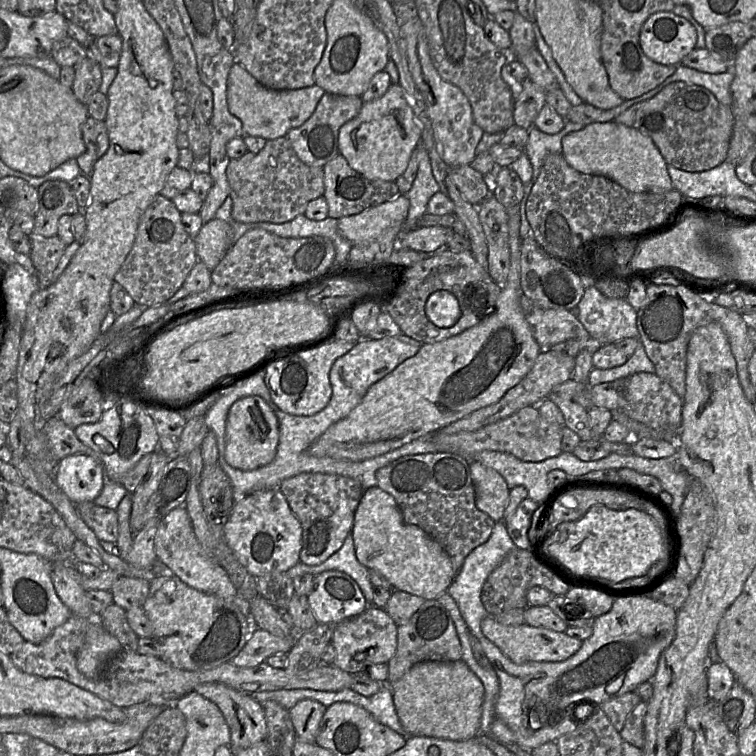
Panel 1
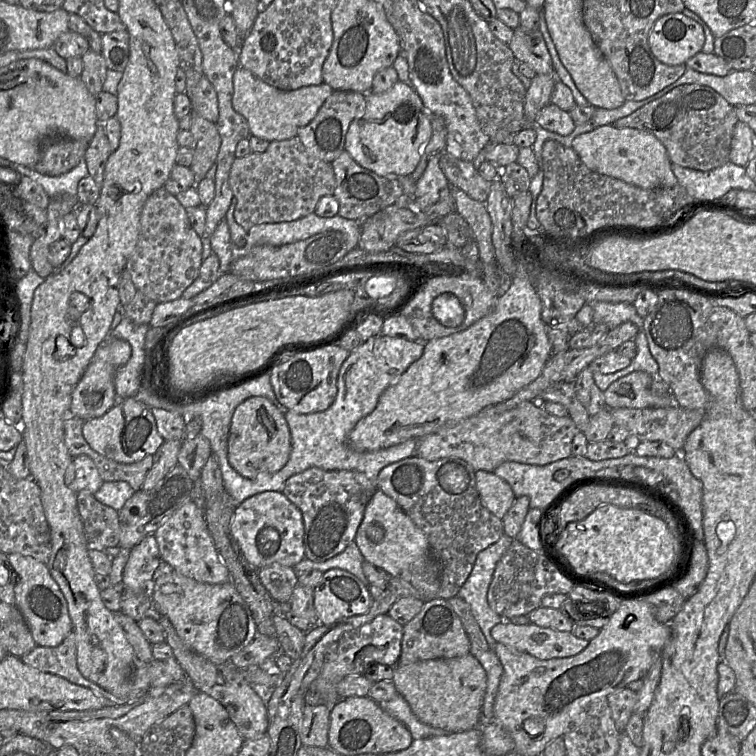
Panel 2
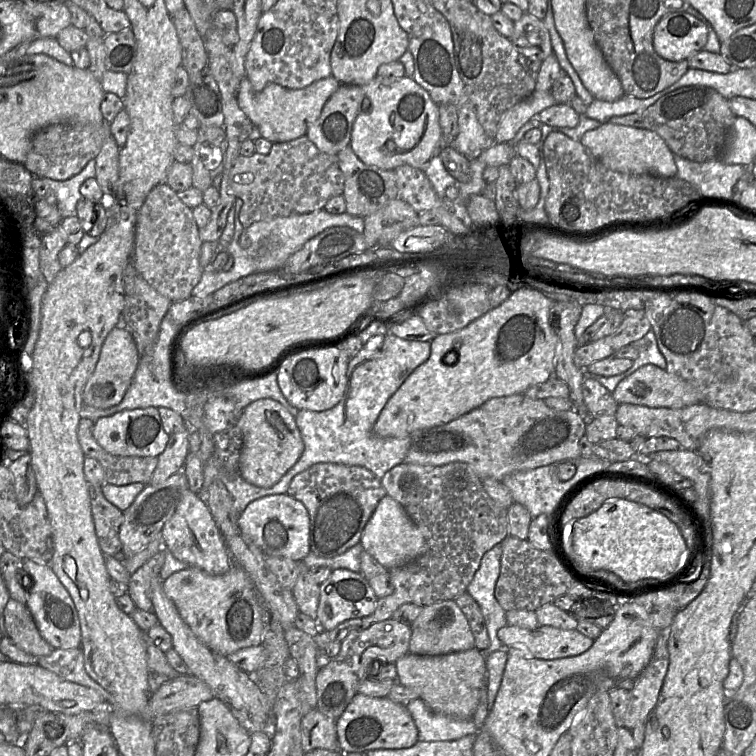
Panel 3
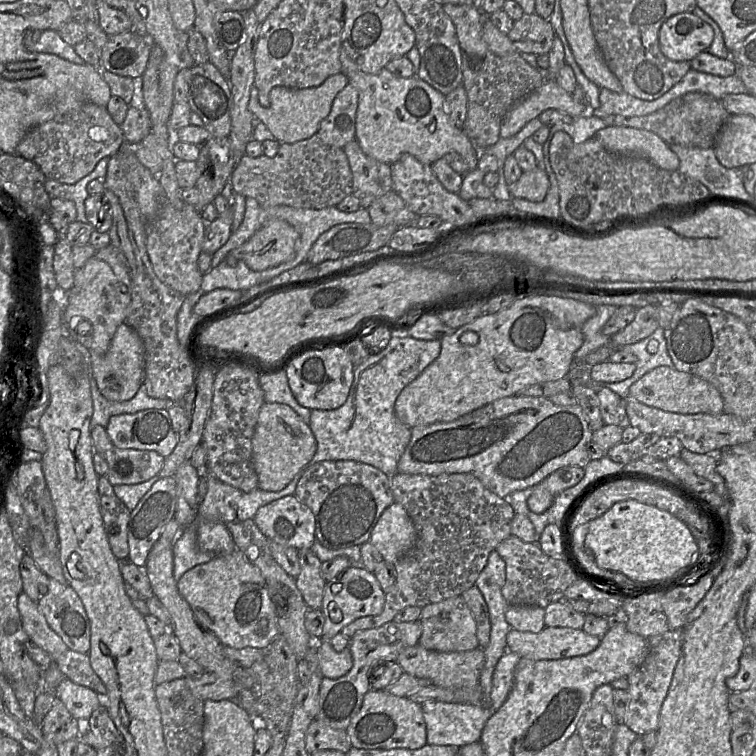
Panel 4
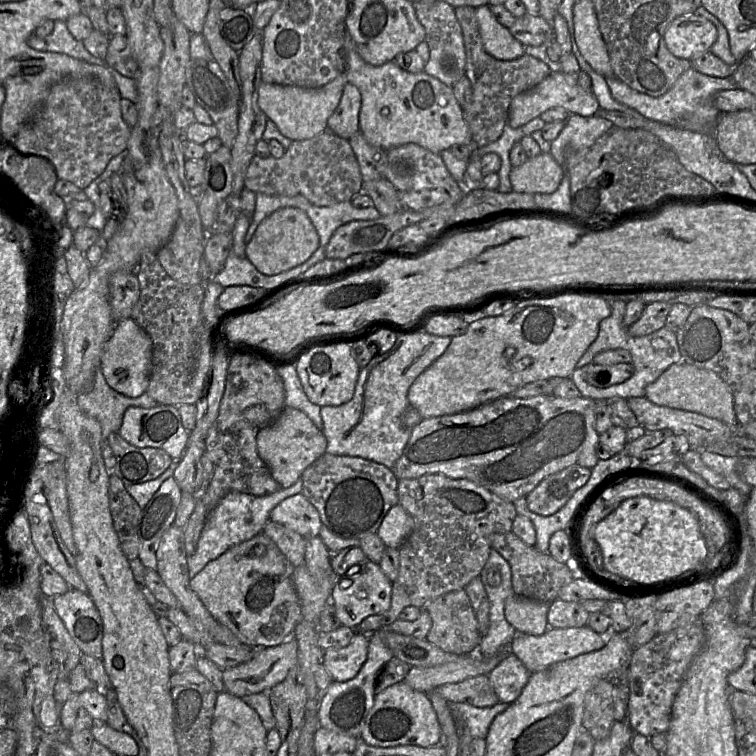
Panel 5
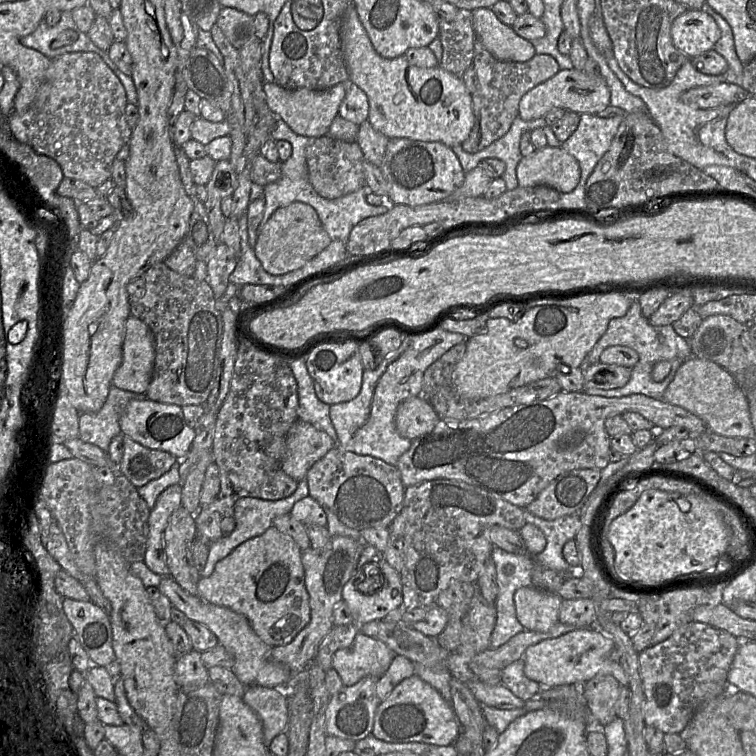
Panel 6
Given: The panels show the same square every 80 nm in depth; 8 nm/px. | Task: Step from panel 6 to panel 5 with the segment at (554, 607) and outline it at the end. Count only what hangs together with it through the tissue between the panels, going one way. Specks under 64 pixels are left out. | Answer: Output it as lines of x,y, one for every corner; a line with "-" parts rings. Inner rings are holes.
514,594
507,598
505,618
518,633
540,636
550,628
547,621
550,604

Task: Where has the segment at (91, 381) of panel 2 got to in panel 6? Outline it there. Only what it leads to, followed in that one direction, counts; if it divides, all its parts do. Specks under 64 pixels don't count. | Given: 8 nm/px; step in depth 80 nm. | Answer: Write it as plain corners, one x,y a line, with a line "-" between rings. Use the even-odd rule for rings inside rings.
134,316
125,323
122,361
112,378
112,385
137,394
146,394
155,360
155,338
149,326

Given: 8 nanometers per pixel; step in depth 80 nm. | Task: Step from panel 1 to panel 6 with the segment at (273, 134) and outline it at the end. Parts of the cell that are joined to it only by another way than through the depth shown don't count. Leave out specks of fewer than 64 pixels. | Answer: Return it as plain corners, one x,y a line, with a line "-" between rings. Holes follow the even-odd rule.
264,82
263,91
270,110
283,120
298,135
318,138
327,135
329,127
338,115
338,110
345,97
344,83
336,84
324,90
286,89
278,84

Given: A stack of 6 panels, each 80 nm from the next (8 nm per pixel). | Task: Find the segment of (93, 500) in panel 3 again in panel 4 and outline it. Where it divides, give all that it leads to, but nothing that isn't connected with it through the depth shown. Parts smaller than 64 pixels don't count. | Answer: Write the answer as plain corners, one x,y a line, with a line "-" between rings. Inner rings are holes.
106,476
99,477
100,512
109,545
116,558
127,560
129,555
128,522
131,510
116,496

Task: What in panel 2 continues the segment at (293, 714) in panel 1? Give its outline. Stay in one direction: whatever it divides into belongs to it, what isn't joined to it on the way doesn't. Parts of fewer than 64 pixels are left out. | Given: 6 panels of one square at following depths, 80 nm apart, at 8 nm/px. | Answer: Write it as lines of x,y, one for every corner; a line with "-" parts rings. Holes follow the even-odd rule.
305,705
300,723
302,745
328,747
330,710
326,705

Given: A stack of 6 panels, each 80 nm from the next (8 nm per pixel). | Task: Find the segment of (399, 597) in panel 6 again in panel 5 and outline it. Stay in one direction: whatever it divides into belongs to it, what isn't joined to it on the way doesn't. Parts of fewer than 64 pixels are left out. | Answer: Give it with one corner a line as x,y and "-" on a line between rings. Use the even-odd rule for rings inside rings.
366,560
341,575
336,583
327,604
334,604
335,615
340,621
340,626
356,629
367,617
383,614
391,606
393,582
381,570
379,563

